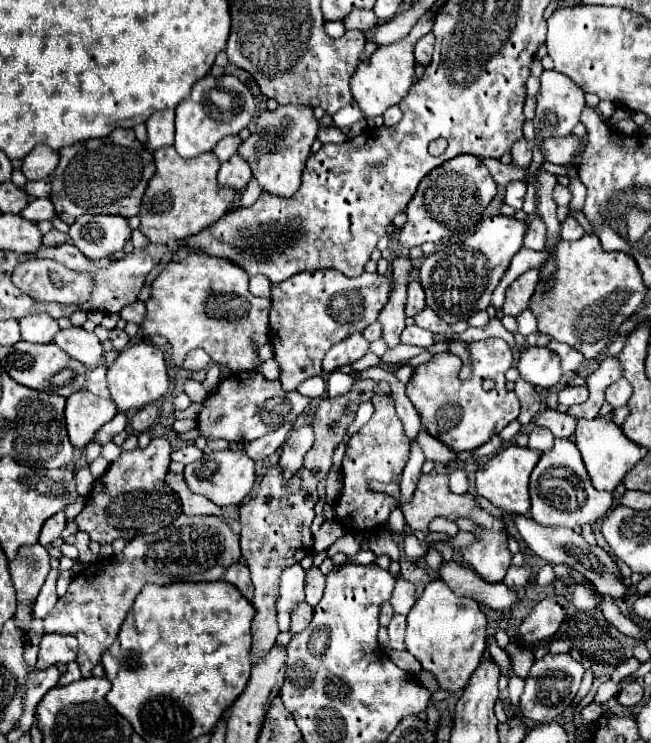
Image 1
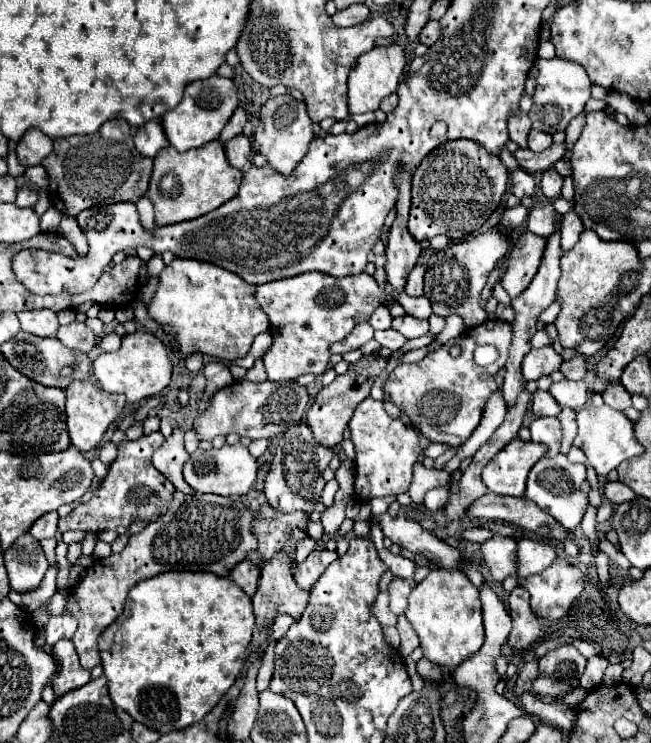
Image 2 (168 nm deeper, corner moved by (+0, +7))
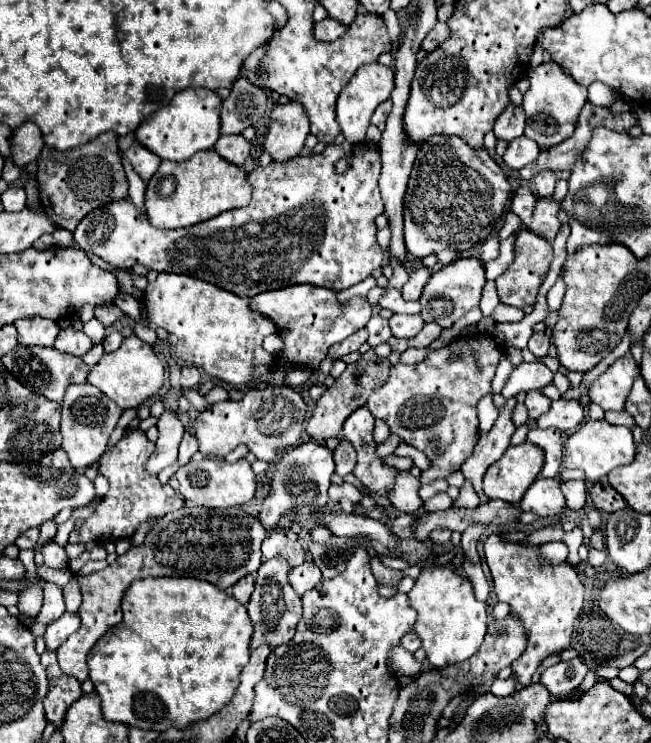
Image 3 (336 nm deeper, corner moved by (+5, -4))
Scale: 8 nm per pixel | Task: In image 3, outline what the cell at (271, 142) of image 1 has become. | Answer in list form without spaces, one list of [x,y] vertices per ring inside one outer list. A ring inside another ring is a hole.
[[[289,101],[287,105],[275,105],[271,111],[271,125],[265,137],[265,149],[275,161],[289,161],[297,157],[309,135],[309,119],[301,103]]]

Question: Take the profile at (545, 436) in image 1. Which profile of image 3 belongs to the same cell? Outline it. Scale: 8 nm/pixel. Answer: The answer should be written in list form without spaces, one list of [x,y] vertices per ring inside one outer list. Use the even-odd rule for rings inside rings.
[[[533,427],[527,435],[531,443],[543,449],[545,453],[545,465],[541,469],[541,477],[557,477],[561,459],[563,459],[563,443],[561,443],[561,431],[557,429],[539,429]]]

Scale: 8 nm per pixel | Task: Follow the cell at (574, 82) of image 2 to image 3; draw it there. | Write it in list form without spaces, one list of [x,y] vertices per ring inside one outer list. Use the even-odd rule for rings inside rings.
[[[547,61],[531,69],[529,81],[531,85],[523,95],[523,109],[527,115],[525,137],[533,139],[539,147],[559,145],[575,131],[581,107],[587,101],[587,87],[575,83],[575,79],[571,79],[571,75],[567,75],[555,61]]]

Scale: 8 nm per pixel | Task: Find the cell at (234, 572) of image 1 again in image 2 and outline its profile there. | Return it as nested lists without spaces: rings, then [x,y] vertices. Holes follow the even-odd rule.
[[[242,560],[240,564],[236,564],[236,568],[232,568],[228,578],[234,580],[252,598],[256,594],[256,588],[258,588],[260,568],[252,560]]]

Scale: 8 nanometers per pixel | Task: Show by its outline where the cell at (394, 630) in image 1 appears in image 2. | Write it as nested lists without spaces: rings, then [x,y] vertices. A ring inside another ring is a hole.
[[[398,616],[398,624],[396,624],[396,628],[398,628],[398,632],[400,632],[400,640],[402,640],[398,652],[400,652],[402,656],[408,656],[414,648],[418,648],[418,636],[416,636],[416,632],[412,630],[412,626],[408,624],[408,620],[406,620],[404,616]]]

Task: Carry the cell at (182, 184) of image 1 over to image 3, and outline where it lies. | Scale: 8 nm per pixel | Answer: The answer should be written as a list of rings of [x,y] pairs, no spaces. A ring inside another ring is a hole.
[[[213,149],[199,151],[183,163],[161,161],[161,167],[147,183],[145,211],[155,227],[179,229],[207,221],[223,211],[245,207],[251,201],[251,183],[243,167],[235,167],[221,159]]]

